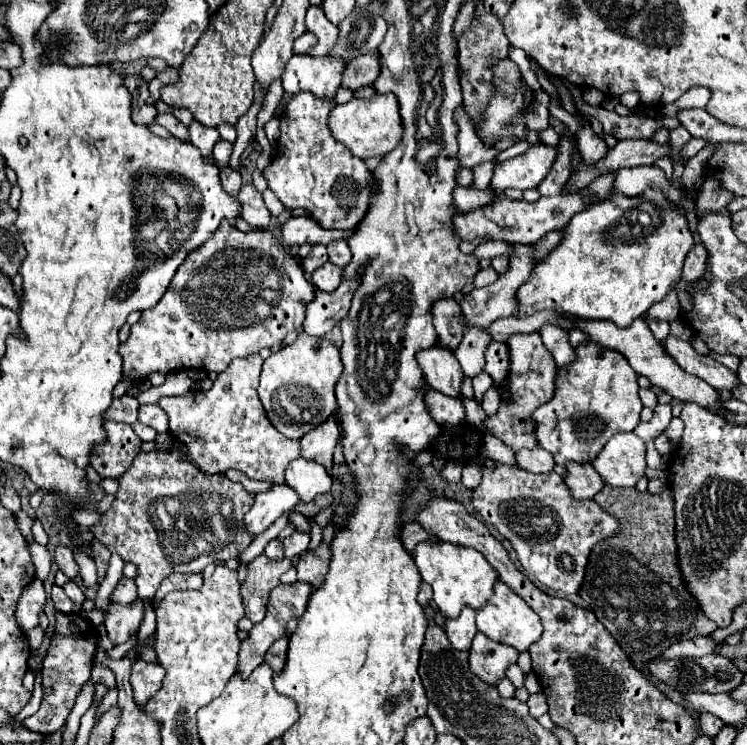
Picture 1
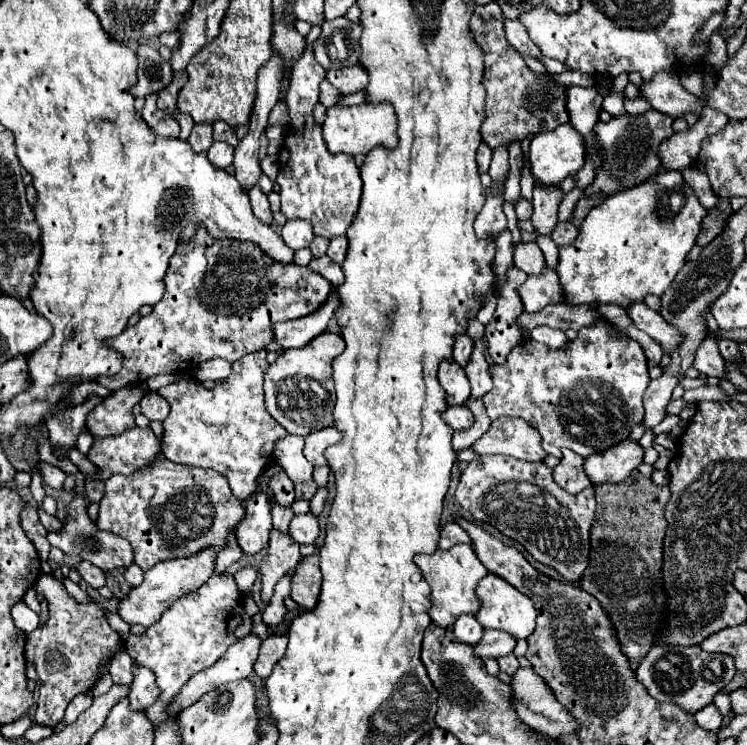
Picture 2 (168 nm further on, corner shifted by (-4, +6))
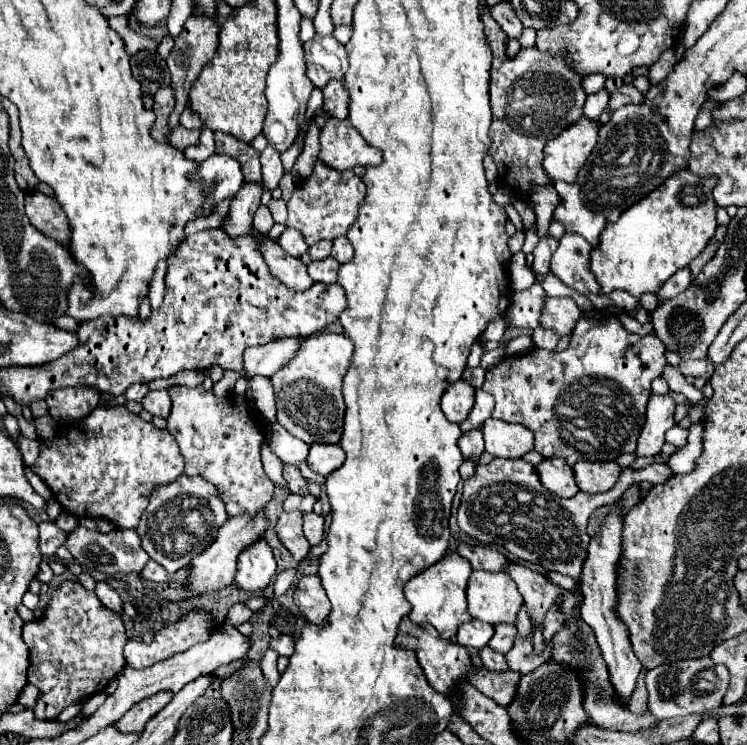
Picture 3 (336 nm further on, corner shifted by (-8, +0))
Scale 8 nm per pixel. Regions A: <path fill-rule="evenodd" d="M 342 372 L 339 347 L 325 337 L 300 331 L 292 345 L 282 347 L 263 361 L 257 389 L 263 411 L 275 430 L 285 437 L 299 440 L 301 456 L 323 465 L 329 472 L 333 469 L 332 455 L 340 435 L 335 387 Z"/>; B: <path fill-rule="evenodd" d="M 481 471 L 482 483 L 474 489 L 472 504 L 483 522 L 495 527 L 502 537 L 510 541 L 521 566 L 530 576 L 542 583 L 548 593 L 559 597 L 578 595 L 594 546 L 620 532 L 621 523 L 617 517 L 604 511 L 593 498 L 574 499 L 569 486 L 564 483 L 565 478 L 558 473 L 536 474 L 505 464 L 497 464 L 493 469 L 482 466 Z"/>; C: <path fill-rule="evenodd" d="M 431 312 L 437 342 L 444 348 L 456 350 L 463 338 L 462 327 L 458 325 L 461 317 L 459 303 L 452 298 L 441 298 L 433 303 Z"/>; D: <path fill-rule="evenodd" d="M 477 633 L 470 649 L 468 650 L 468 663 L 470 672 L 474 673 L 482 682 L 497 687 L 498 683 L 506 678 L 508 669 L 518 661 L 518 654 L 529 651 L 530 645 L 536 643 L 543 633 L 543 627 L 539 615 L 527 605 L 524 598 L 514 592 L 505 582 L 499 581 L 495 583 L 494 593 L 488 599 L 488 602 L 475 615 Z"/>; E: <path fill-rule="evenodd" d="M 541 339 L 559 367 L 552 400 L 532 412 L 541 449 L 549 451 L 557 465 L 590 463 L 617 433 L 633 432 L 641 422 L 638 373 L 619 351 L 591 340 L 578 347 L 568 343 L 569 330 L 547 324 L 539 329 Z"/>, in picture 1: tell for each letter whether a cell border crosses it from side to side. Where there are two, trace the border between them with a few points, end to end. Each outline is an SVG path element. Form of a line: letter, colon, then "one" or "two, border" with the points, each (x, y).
A: two, border (335, 414), (331, 414), (323, 422), (306, 432), (299, 440)
B: one
C: one
D: two, border (477, 631), (479, 630), (497, 642), (513, 646), (519, 652)
E: two, border (575, 348), (576, 358), (568, 366), (561, 366), (559, 368)

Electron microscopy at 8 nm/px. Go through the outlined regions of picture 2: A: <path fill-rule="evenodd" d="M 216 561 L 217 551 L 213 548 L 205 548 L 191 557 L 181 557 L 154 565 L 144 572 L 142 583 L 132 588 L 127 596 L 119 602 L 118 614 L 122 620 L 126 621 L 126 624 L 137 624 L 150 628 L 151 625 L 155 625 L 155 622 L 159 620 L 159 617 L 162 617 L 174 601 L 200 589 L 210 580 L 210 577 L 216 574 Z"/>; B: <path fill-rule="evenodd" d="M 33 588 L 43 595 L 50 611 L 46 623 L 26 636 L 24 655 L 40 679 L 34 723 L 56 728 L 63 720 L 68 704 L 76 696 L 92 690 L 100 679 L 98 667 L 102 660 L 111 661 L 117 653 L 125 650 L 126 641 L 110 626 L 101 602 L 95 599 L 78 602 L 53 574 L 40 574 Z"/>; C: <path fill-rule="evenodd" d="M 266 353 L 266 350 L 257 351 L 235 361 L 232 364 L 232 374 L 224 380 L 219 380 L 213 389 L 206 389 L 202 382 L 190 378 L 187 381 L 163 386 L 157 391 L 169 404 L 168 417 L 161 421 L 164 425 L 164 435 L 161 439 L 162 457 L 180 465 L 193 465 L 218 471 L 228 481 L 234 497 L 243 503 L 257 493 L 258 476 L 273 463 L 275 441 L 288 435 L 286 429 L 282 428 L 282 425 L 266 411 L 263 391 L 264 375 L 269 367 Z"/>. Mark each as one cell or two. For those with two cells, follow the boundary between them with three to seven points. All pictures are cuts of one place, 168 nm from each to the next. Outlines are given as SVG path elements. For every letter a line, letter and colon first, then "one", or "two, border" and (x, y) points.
A: one
B: one
C: one

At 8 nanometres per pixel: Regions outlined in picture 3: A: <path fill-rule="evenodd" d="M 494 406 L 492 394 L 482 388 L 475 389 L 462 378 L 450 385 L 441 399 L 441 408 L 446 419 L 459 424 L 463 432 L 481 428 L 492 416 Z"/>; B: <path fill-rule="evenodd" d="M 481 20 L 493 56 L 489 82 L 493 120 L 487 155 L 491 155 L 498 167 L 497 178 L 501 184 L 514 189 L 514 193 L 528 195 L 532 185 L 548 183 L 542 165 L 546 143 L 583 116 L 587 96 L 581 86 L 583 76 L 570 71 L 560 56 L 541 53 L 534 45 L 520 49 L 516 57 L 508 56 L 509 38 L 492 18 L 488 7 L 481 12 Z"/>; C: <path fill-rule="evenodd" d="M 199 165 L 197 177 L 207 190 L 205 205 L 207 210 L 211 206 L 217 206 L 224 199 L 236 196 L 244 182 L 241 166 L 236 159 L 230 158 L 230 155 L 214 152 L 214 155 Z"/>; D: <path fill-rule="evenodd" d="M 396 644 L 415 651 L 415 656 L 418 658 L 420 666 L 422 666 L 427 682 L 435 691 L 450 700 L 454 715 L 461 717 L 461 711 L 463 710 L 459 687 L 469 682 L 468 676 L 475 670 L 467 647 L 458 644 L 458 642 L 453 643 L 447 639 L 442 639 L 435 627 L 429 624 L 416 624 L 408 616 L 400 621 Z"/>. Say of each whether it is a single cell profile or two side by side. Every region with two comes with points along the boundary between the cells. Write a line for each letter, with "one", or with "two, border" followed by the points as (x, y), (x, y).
A: two, border (475, 389), (473, 406), (458, 423)
B: one
C: one
D: one

